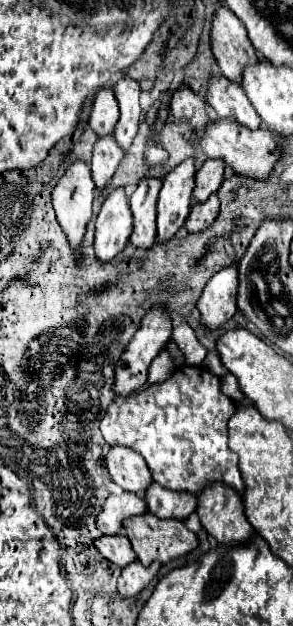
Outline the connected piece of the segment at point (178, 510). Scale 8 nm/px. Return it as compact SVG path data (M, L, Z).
M153 483L147 493L147 509L155 517L161 519L177 519L185 521L197 509L197 495L193 493L177 493Z

